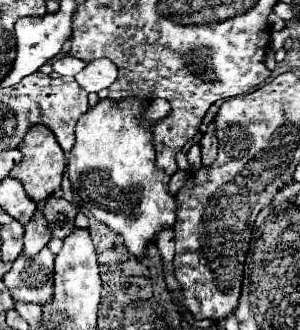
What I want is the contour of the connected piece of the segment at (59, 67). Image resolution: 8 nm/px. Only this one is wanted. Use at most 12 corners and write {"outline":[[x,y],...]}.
{"outline":[[71,55],[59,57],[53,71],[61,77],[75,77],[85,63]]}

